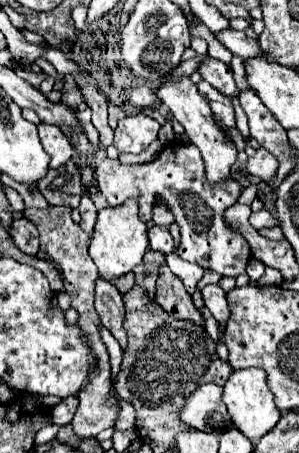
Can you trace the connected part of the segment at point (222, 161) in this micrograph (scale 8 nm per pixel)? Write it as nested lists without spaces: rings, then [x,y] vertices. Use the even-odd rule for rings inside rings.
[[[168,75],[164,79],[164,83],[160,83],[156,95],[170,109],[170,113],[174,115],[174,119],[186,129],[186,135],[188,135],[190,143],[200,149],[208,181],[216,183],[220,179],[228,179],[230,177],[230,167],[232,167],[232,163],[236,161],[236,155],[238,155],[236,145],[230,143],[230,141],[226,141],[224,131],[212,119],[212,111],[208,107],[208,101],[204,97],[200,97],[198,87],[190,81],[190,77],[180,77],[180,79],[172,81],[170,75]]]

